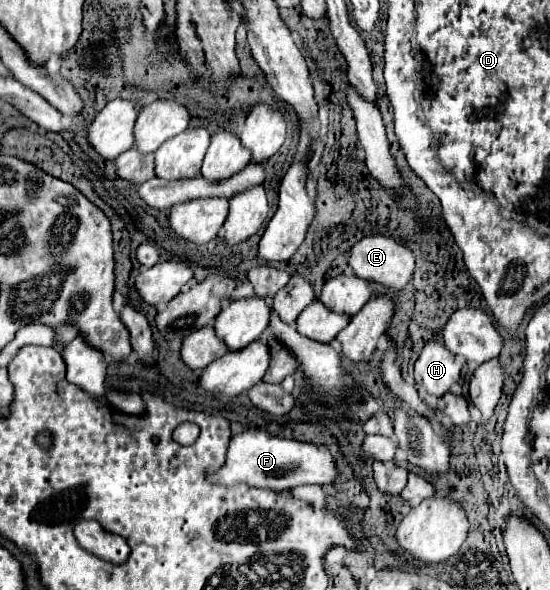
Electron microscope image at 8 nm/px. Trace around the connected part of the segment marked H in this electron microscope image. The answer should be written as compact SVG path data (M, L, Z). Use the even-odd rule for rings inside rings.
M428 341L414 363L414 377L422 391L442 397L460 379L462 361L450 353L442 341Z

